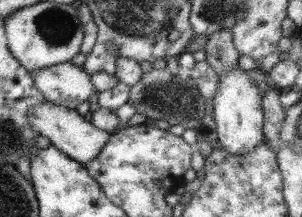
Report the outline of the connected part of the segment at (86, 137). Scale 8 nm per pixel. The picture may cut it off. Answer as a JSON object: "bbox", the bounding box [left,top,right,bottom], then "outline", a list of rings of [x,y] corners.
{"bbox":[28,103,149,165],"outline":[[[41,103],[33,108],[30,108],[28,119],[30,123],[33,125],[33,128],[36,128],[39,131],[41,136],[47,136],[50,140],[50,144],[53,145],[55,148],[58,148],[61,152],[64,152],[69,158],[75,159],[77,162],[80,162],[82,165],[86,162],[91,162],[91,160],[95,160],[97,155],[102,151],[102,148],[106,145],[106,142],[109,140],[111,134],[130,126],[140,125],[141,123],[149,121],[149,118],[144,114],[135,114],[129,122],[120,123],[120,126],[114,132],[105,132],[103,130],[99,130],[95,128],[93,124],[89,121],[85,120],[85,117],[79,115],[76,110],[71,110],[70,108],[65,108],[64,106],[59,106],[58,104],[51,104],[51,103]]]}

